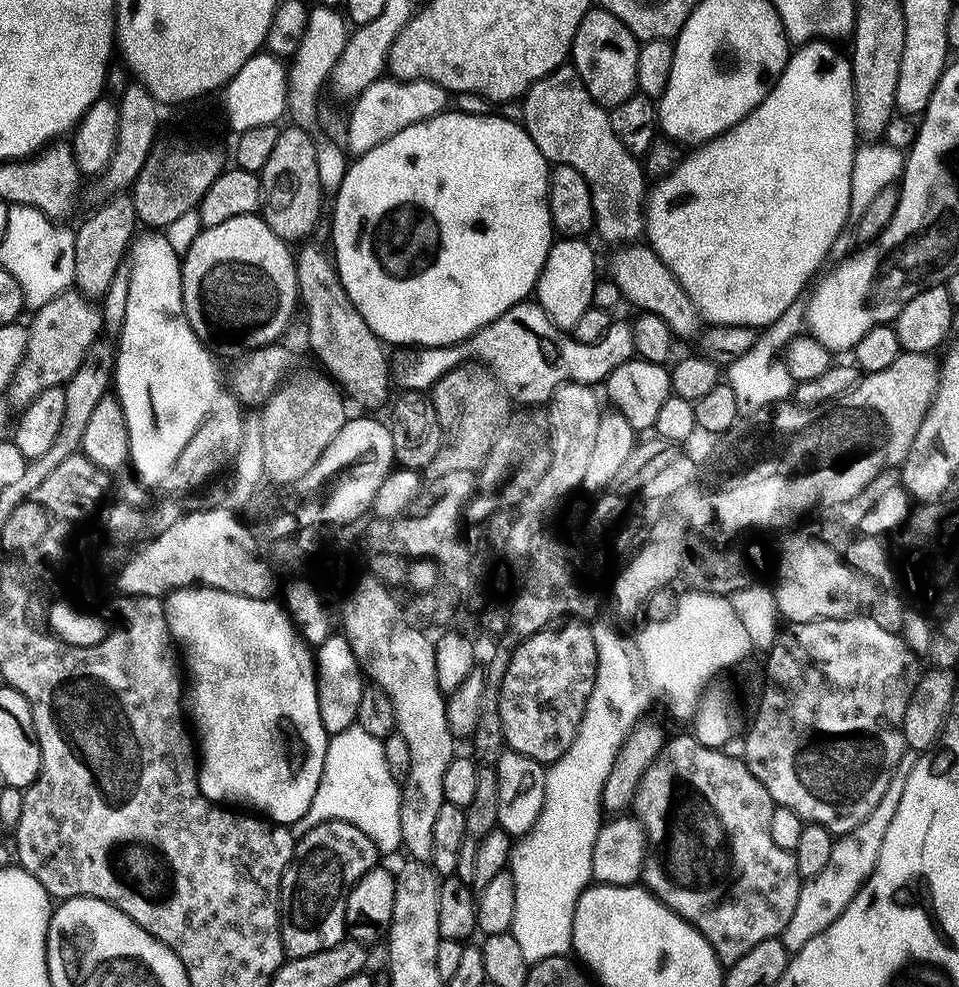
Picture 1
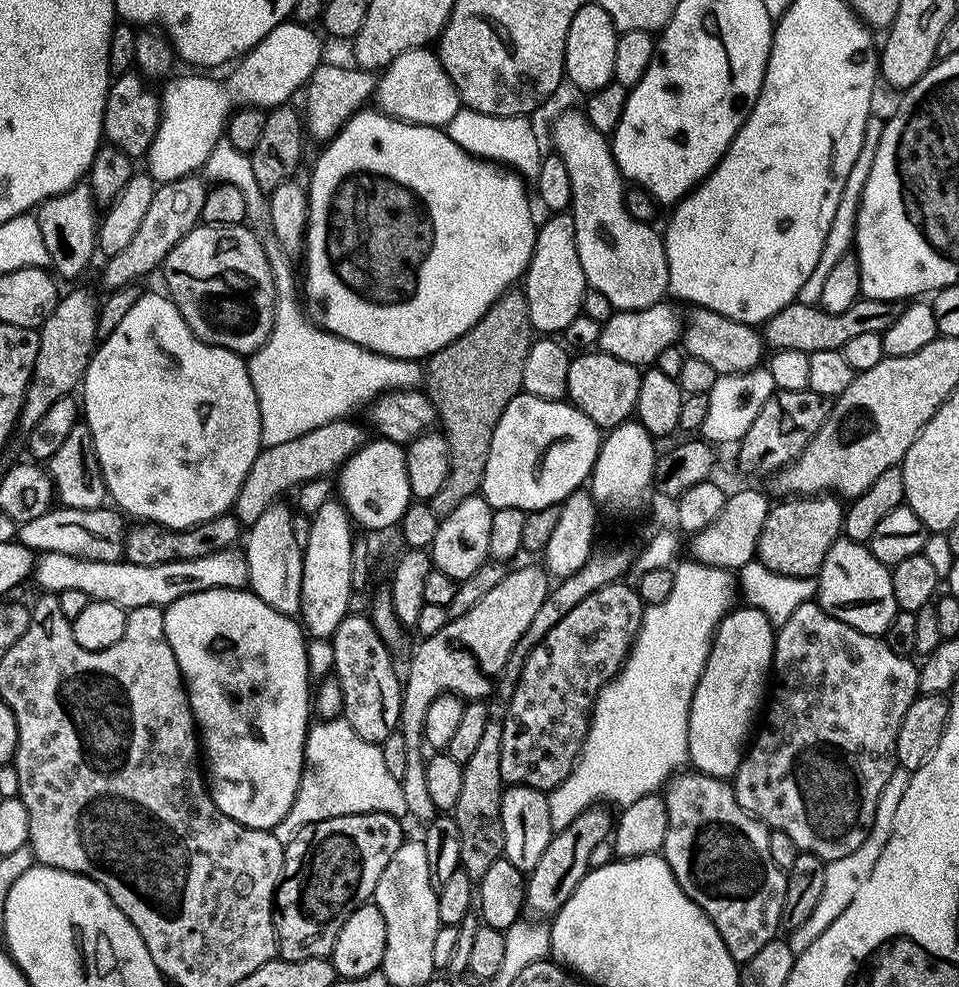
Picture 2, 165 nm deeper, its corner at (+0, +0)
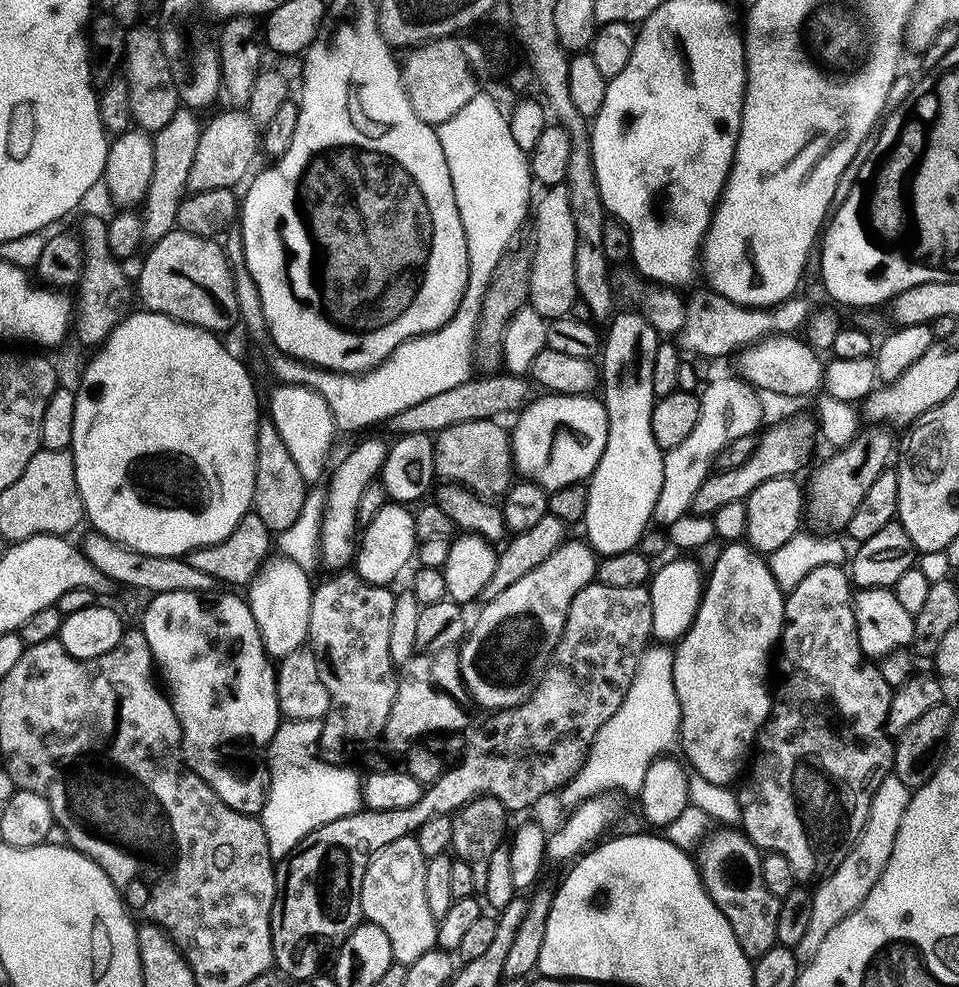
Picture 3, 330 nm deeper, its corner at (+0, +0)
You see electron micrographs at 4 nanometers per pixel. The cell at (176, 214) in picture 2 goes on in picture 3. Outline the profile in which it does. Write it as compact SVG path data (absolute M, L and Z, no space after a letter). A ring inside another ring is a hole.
M232 111L236 112L222 112L201 127L198 150L194 154L194 163L190 165L189 192L215 188L235 189L236 183L253 171L252 163L256 160L256 152L258 156L258 125L247 111Z

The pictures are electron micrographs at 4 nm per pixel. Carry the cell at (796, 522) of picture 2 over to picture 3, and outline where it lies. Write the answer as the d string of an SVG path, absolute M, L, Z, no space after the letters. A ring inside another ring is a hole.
M872 426L868 433L857 435L845 448L835 449L829 460L824 460L817 466L812 477L806 480L806 516L820 528L829 528L829 533L837 533L847 529L854 510L862 497L870 491L870 485L889 467L894 456L892 436L884 426Z

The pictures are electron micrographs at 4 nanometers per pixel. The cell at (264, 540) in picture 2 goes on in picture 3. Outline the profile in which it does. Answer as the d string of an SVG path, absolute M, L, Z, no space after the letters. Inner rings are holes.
M276 554L260 565L256 577L247 585L248 608L256 623L254 632L262 638L269 657L283 658L305 647L314 587L313 581L308 581L308 576L306 569L295 564L289 556Z

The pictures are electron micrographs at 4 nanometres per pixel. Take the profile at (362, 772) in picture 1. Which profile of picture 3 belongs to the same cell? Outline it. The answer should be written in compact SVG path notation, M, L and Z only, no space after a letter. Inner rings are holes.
M284 720L276 732L276 738L272 740L271 752L271 786L268 787L268 797L264 799L258 813L258 819L266 830L266 842L270 846L270 854L273 861L279 862L290 854L299 840L306 838L318 826L326 822L334 822L334 818L342 818L357 811L361 807L361 777L338 764L332 764L320 758L316 752L323 737L323 723L319 720L296 721Z

